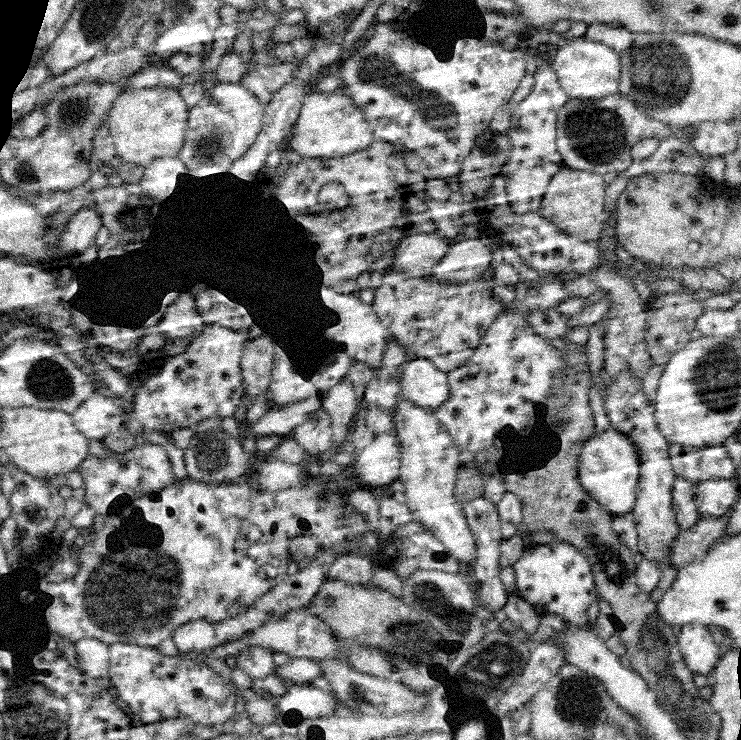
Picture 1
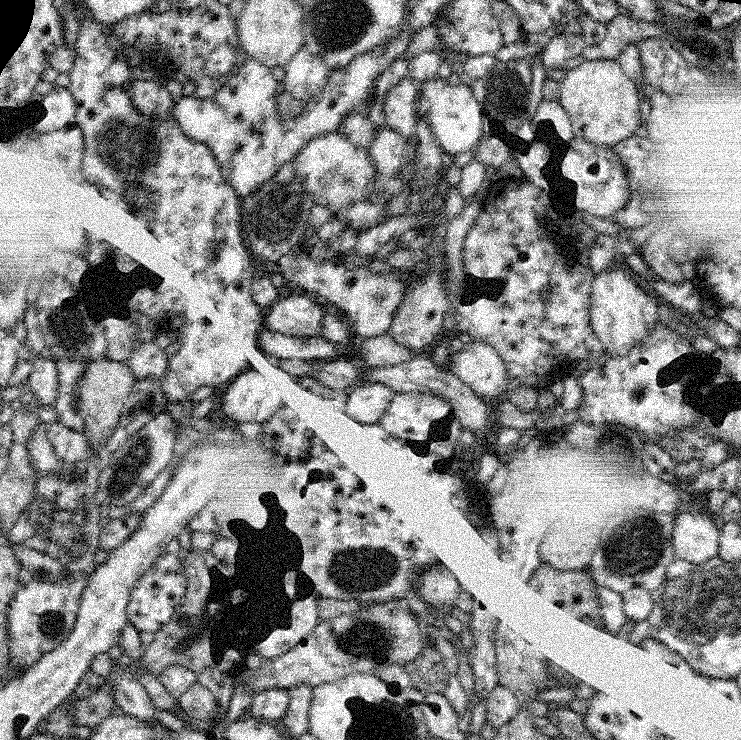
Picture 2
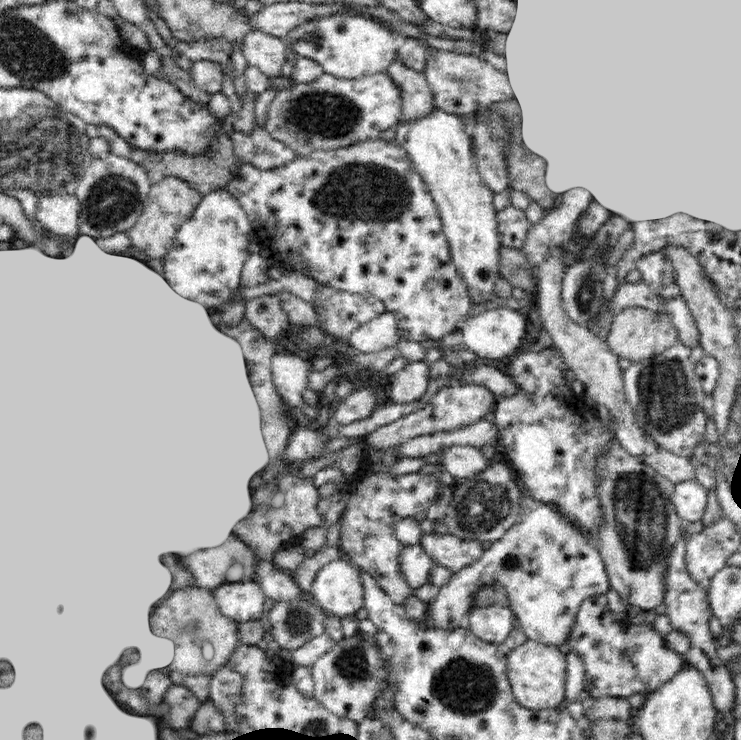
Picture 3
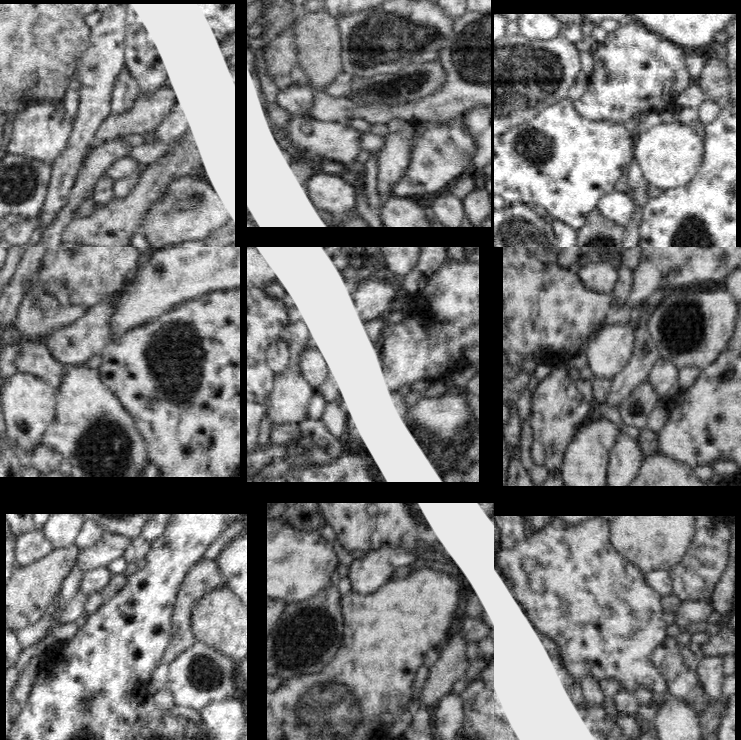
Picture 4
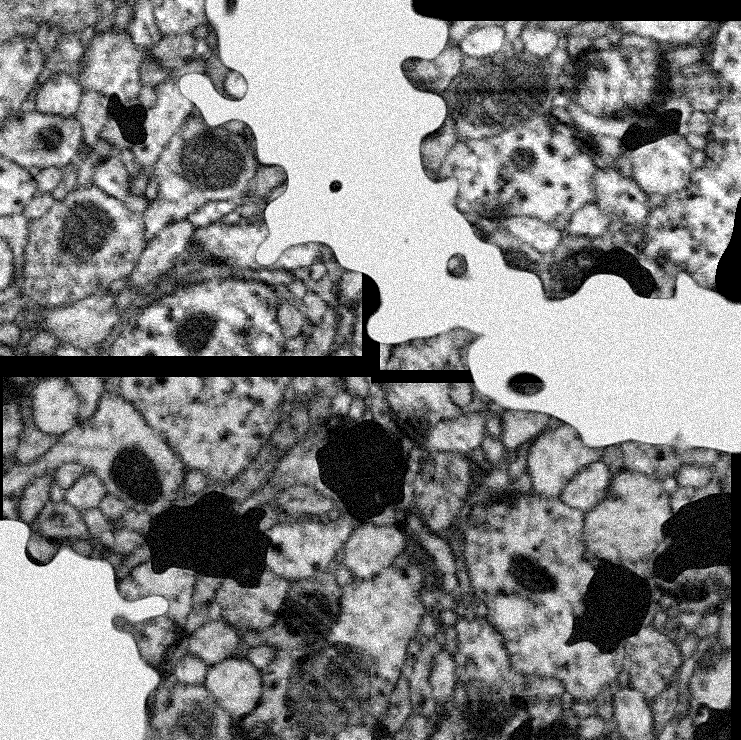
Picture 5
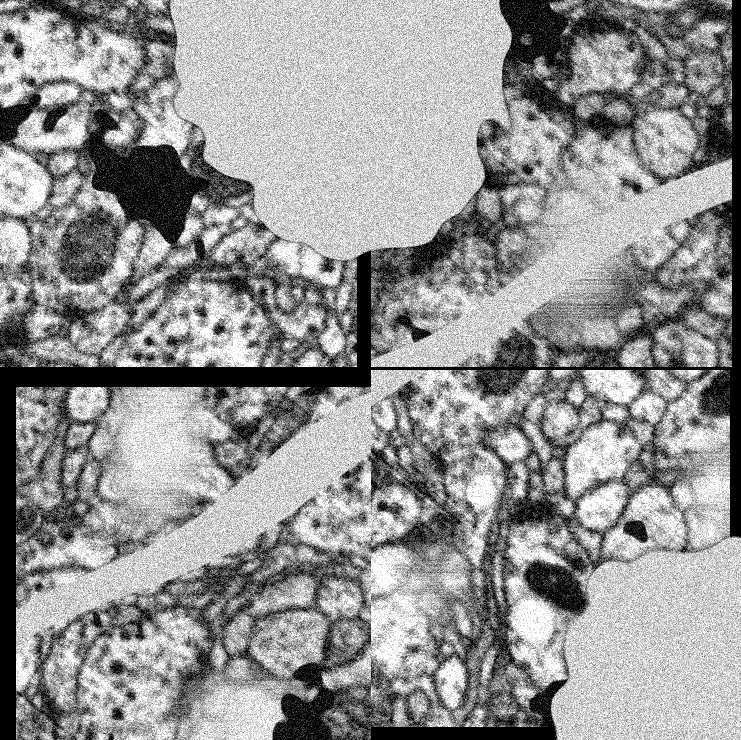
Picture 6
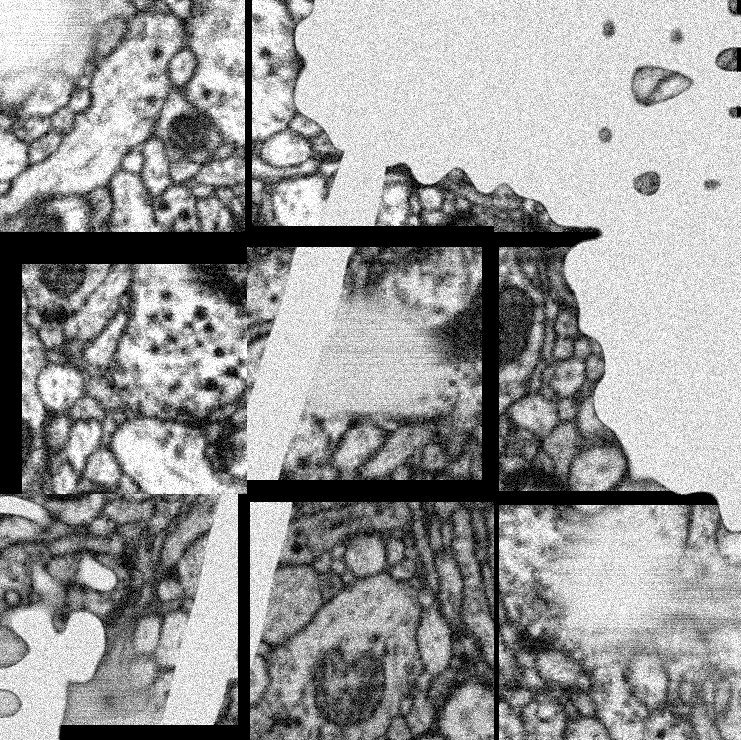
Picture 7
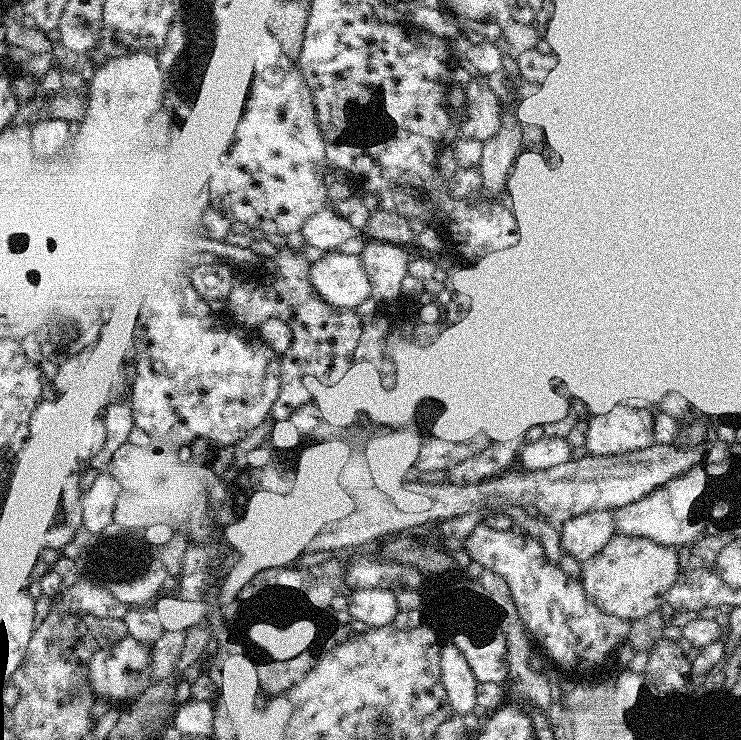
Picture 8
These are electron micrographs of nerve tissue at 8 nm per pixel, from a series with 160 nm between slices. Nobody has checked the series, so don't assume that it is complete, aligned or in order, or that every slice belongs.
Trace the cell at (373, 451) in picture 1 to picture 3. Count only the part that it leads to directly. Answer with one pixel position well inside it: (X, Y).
(496, 334)

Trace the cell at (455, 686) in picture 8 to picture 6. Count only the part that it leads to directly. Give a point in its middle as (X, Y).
(453, 680)

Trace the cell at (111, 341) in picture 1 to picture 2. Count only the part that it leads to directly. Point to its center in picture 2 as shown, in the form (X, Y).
(400, 101)

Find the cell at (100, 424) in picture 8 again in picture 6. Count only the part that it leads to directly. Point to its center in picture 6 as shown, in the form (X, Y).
(86, 402)

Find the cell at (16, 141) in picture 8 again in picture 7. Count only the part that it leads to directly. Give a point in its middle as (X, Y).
(14, 90)

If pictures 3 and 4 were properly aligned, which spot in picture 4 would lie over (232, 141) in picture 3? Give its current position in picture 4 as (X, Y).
(146, 564)

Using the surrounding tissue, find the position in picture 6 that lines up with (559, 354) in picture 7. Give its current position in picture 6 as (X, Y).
(549, 380)

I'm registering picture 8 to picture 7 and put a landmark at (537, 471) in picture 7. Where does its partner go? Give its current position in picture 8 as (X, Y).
(549, 529)

